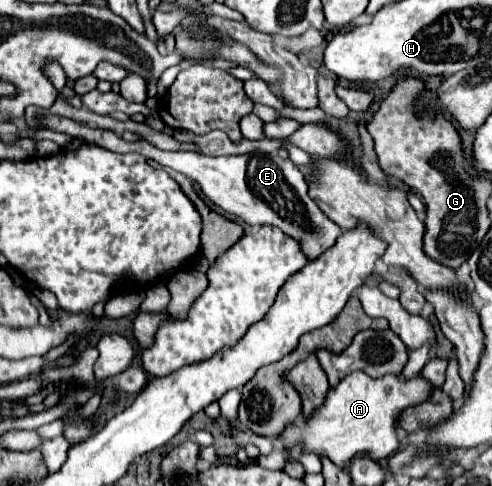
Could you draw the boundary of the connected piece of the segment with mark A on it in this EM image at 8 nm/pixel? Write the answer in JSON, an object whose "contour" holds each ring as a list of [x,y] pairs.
{"contour":[[[363,371],[349,373],[337,387],[331,387],[325,403],[301,425],[287,425],[281,433],[285,447],[303,441],[307,451],[327,455],[335,465],[345,467],[353,455],[367,453],[373,459],[387,459],[399,449],[399,417],[405,409],[423,403],[431,393],[433,385],[423,377],[401,379],[401,375],[385,375],[373,379]]]}

